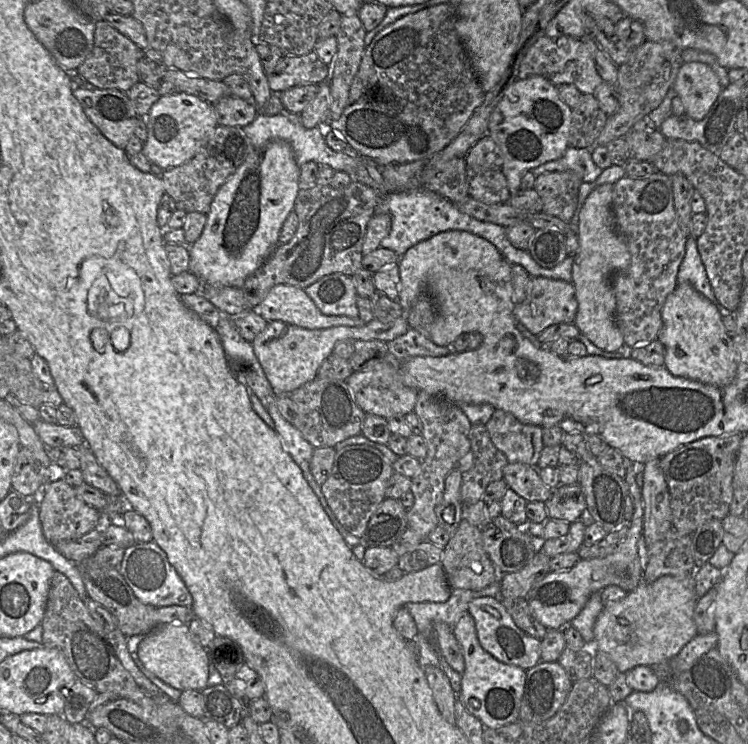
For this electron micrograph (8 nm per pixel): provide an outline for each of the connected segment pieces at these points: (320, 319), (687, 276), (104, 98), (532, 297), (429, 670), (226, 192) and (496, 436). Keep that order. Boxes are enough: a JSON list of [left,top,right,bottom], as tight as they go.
[[256,284,366,330],[677,235,732,317],[72,86,141,150],[513,277,578,336],[424,666,456,724],[189,140,300,288],[485,409,543,466]]

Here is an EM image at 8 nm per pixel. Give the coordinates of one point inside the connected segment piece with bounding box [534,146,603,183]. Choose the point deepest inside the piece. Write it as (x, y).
(579, 160)

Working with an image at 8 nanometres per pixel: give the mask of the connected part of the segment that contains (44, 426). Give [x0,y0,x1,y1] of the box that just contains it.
[32,419,86,448]

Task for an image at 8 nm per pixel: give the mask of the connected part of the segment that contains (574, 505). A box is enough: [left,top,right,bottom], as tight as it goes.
[545,484,586,523]

